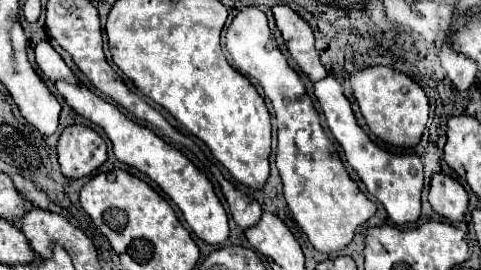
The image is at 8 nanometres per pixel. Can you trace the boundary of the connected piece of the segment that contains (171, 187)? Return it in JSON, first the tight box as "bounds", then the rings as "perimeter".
{"bounds":[35,40,229,244],"perimeter":[[[41,40],[35,46],[35,60],[39,70],[55,84],[55,88],[59,90],[59,94],[65,98],[65,102],[83,118],[91,120],[93,124],[101,126],[105,130],[105,134],[109,136],[109,140],[113,142],[113,152],[117,156],[117,160],[137,168],[141,174],[149,176],[153,182],[159,184],[159,188],[179,206],[179,210],[183,212],[187,224],[191,226],[191,230],[197,234],[197,238],[201,238],[207,244],[221,244],[227,240],[229,236],[229,226],[227,226],[227,214],[223,204],[219,202],[219,198],[213,192],[213,184],[207,180],[207,176],[203,172],[197,170],[197,166],[185,158],[179,150],[175,150],[173,146],[169,146],[167,142],[163,142],[155,132],[151,132],[149,128],[133,122],[131,118],[127,118],[125,114],[119,112],[119,108],[111,102],[105,102],[103,98],[99,98],[97,94],[93,94],[91,90],[79,86],[77,76],[73,74],[73,70],[63,62],[63,58],[59,56],[59,52],[49,44],[49,40]]]}

